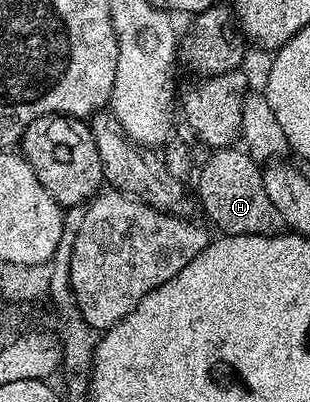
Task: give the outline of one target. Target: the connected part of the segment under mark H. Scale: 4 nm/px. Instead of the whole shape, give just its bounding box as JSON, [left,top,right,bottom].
[197,147,285,237]

